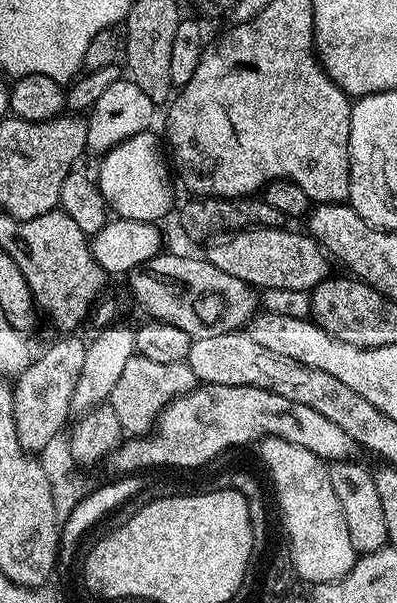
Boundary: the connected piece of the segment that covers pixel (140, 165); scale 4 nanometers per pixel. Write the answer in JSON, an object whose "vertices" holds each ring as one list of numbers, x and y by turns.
{"vertices":[[150,130,126,138,103,155,96,184,117,217,157,223,169,212,172,206,172,182,170,166,164,156,163,143,161,146,157,136]]}

